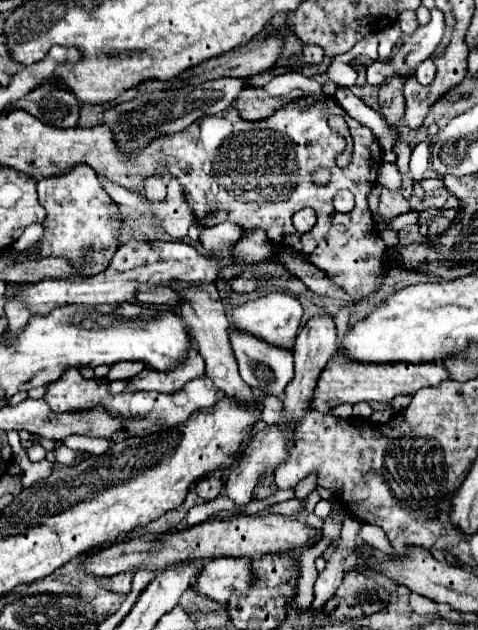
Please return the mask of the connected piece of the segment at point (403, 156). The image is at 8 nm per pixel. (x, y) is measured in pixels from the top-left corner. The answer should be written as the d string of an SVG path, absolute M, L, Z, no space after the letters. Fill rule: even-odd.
M399 138L397 140L397 144L395 144L395 148L393 148L393 152L397 154L397 167L400 172L409 172L409 161L411 156L411 148L409 146L405 146L403 144L403 140Z

